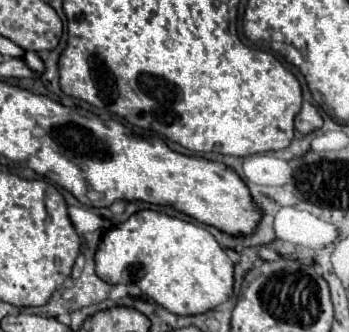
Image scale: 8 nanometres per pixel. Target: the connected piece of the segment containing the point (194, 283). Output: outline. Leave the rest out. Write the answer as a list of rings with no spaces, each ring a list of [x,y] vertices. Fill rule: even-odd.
[[[142,209],[130,215],[122,225],[104,231],[94,261],[96,261],[96,275],[100,279],[112,285],[118,283],[138,285],[144,297],[154,299],[158,305],[162,305],[174,315],[198,315],[216,309],[220,303],[228,301],[234,285],[234,263],[228,259],[224,249],[212,237],[212,233],[208,233],[204,227],[196,223],[170,217],[166,213],[152,209]]]

